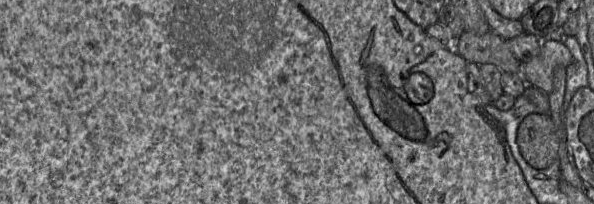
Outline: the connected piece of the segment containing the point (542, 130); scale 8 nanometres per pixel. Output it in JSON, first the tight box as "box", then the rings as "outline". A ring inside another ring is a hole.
{"box":[517,113,560,168],"outline":[[[550,113],[527,115],[518,127],[517,143],[523,158],[533,168],[547,168],[559,158],[560,140]]]}

